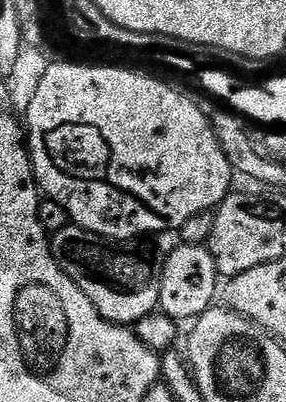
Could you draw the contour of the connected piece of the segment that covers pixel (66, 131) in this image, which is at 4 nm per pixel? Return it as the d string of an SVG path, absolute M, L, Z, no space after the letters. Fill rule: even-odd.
M57 62L54 66L49 66L45 70L45 75L37 82L37 87L33 90L33 95L29 98L29 107L25 110L24 125L27 127L27 149L30 158L33 160L33 174L37 178L37 185L40 193L46 198L55 200L55 204L59 204L67 212L70 223L79 228L83 228L87 232L95 232L104 238L111 238L115 242L127 242L130 240L140 239L140 234L161 234L164 230L180 231L183 224L187 224L187 220L191 220L191 216L199 216L206 212L216 211L221 202L234 189L233 178L235 179L235 171L231 163L227 160L227 156L223 156L223 148L219 148L219 140L215 140L215 132L213 131L213 123L208 113L201 111L201 106L193 98L188 98L181 90L176 90L173 86L168 86L165 82L160 82L157 78L152 78L149 74L136 74L133 70L124 70L121 66L80 66L77 62Z

